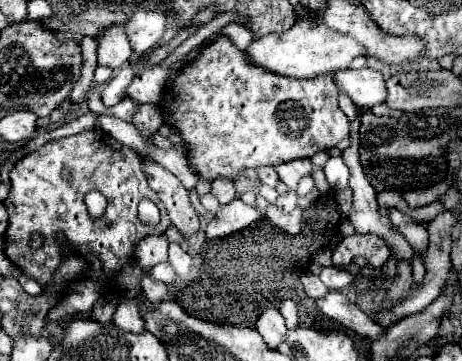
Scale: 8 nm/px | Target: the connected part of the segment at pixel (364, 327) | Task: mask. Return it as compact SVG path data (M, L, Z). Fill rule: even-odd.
M328 291L326 297L316 301L318 311L322 311L326 317L342 323L344 327L356 331L362 337L378 339L378 335L384 335L386 329L376 325L364 311L360 311L344 293L340 291Z

